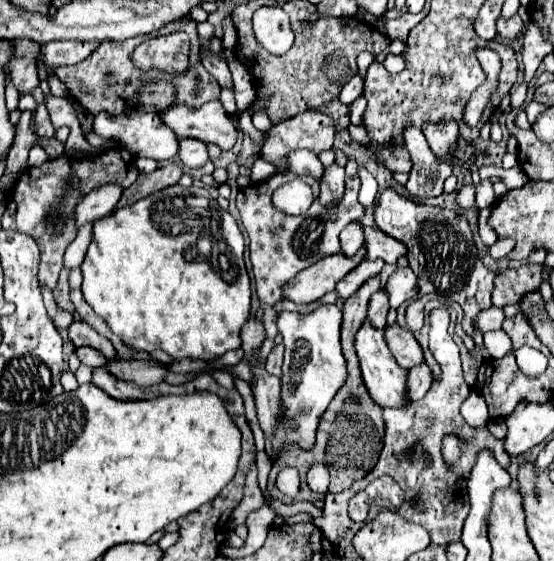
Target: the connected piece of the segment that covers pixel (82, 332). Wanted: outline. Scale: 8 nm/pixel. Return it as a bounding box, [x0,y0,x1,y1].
[68,321,118,361]

